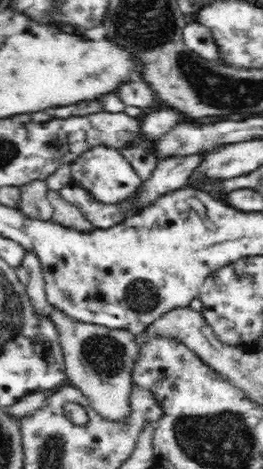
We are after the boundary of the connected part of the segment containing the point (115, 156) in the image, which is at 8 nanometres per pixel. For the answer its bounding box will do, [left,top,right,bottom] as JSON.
[70,145,142,204]

